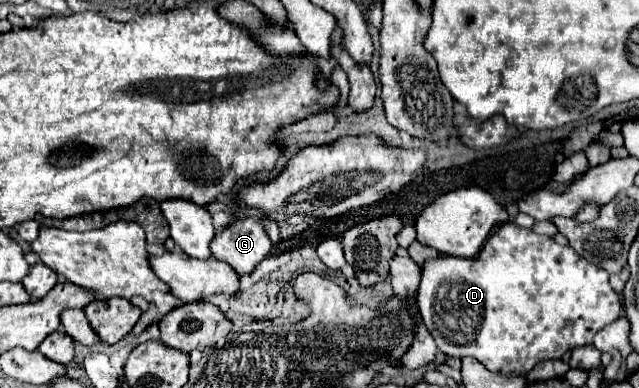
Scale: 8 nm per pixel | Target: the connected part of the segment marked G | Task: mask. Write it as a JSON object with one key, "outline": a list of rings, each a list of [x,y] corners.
{"outline":[[[238,218],[216,232],[210,250],[212,256],[228,262],[238,274],[250,274],[266,258],[272,242],[256,218]]]}

